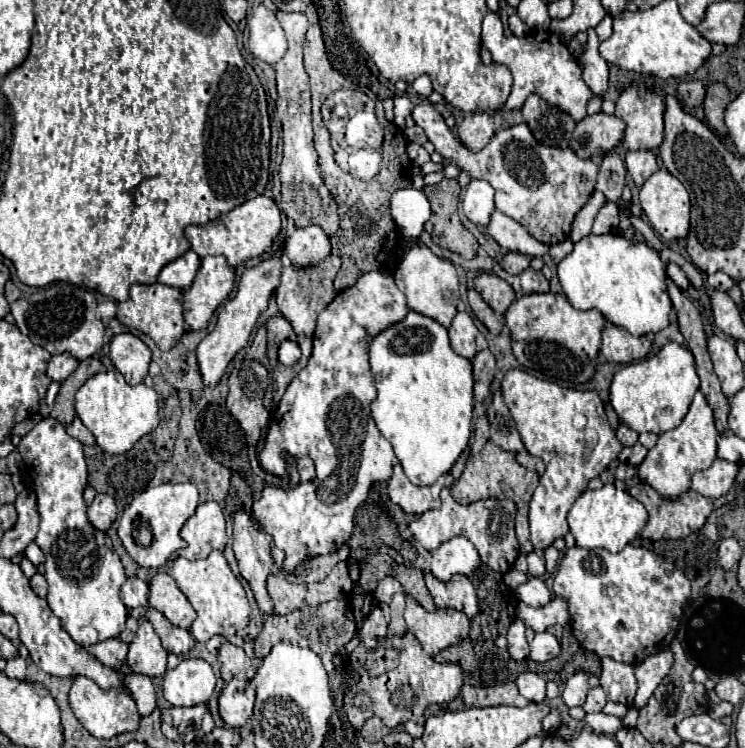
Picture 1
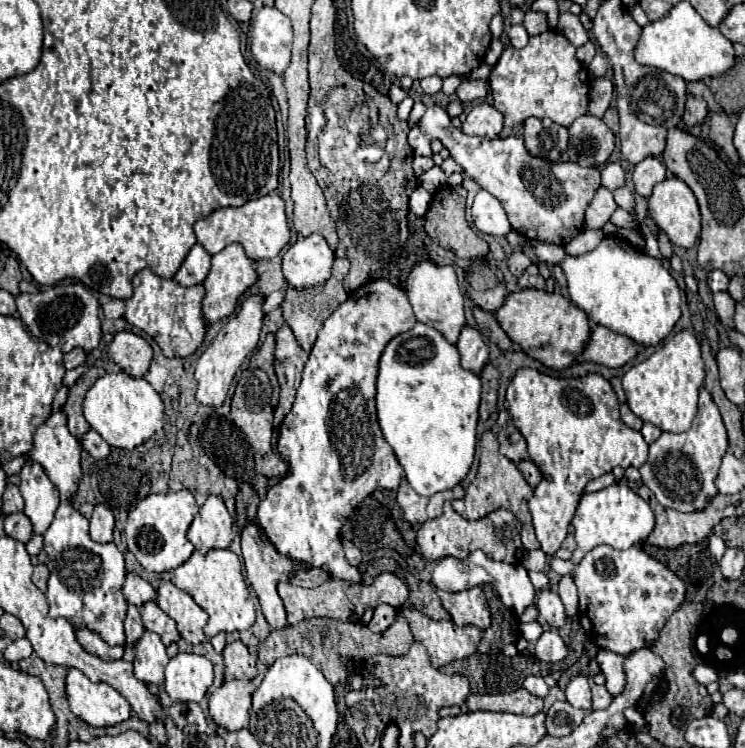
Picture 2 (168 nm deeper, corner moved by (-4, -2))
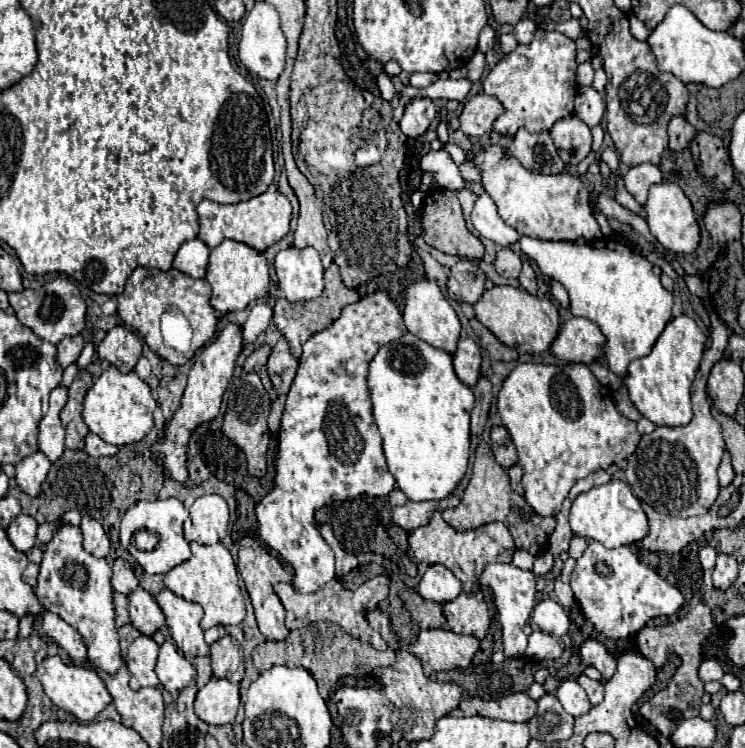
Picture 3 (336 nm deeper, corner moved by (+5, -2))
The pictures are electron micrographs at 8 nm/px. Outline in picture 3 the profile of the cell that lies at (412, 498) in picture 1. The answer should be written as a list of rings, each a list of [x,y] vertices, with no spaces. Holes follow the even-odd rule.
[[[394,489],[390,493],[390,507],[392,507],[392,521],[406,529],[406,531],[414,531],[418,527],[428,525],[430,517],[434,515],[434,511],[438,509],[454,509],[458,507],[460,499],[450,495],[444,501],[422,501],[422,503],[414,503],[410,501],[400,489]]]

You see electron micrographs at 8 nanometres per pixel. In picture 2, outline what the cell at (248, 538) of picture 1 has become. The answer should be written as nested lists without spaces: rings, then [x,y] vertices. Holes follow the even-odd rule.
[[[249,523],[243,527],[241,531],[241,551],[243,551],[243,561],[245,561],[245,569],[247,569],[247,579],[251,583],[251,587],[255,589],[263,615],[267,619],[267,623],[273,629],[283,629],[287,625],[285,619],[285,607],[277,595],[277,583],[287,581],[287,573],[289,573],[289,565],[294,563],[290,558],[278,553],[274,545],[267,541],[267,537],[263,535],[263,531],[259,529],[259,525]]]

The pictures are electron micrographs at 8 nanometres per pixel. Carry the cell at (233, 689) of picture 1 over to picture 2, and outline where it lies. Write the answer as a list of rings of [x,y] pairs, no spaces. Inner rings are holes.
[[[241,679],[223,683],[209,697],[209,713],[217,725],[227,731],[249,729],[251,689]]]

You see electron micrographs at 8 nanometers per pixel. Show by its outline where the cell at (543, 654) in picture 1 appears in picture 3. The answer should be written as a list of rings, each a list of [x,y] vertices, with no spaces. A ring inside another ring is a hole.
[[[534,629],[532,635],[528,637],[526,655],[536,661],[552,661],[562,655],[562,645],[556,637],[552,637],[540,629]]]

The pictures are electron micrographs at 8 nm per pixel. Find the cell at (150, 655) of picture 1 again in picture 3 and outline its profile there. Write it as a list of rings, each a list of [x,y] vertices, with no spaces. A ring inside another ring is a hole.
[[[140,635],[136,641],[130,643],[126,655],[126,667],[132,673],[130,679],[132,691],[160,685],[160,679],[154,673],[156,655],[158,655],[158,645],[146,635]]]

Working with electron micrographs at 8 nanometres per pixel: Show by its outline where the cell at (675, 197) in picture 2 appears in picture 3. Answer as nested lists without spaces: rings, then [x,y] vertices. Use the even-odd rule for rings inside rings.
[[[664,181],[660,185],[652,185],[650,193],[648,193],[648,201],[644,205],[644,211],[646,211],[646,221],[648,221],[652,235],[668,251],[678,253],[678,255],[690,255],[696,251],[696,247],[700,243],[700,225],[696,221],[690,199],[686,197],[686,193],[682,191],[682,187],[678,183]]]

